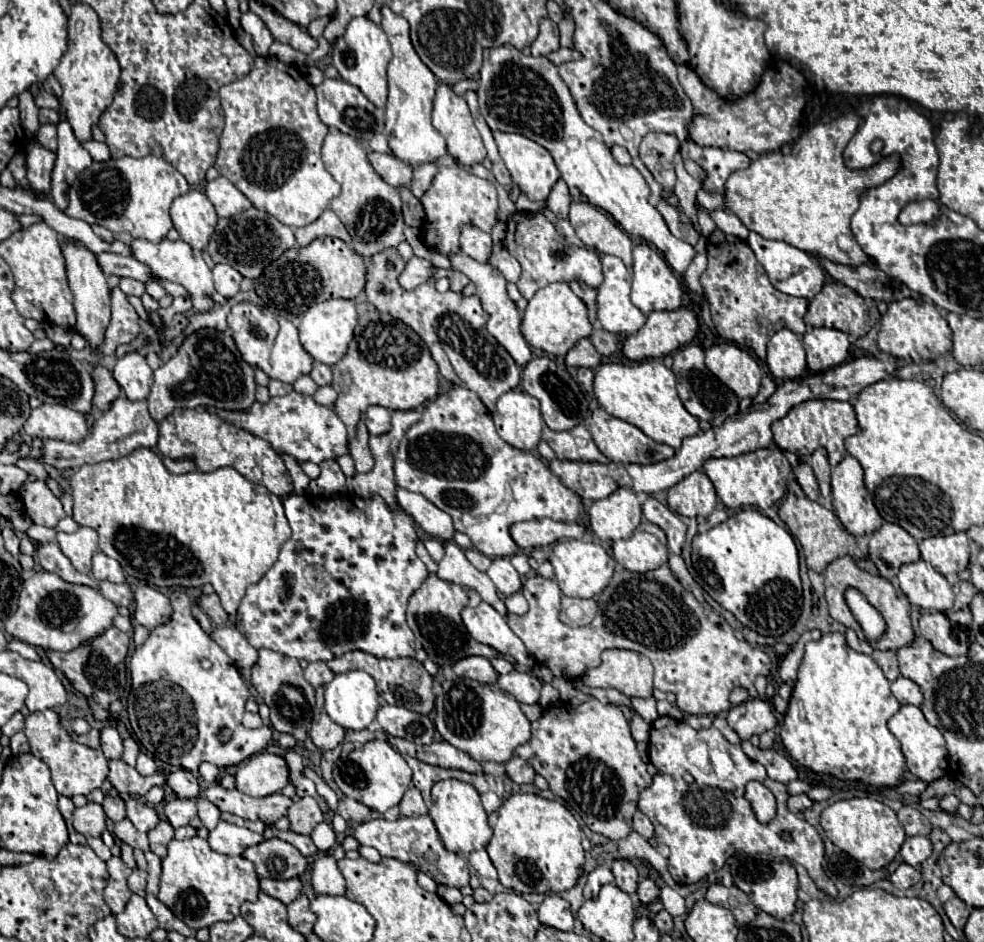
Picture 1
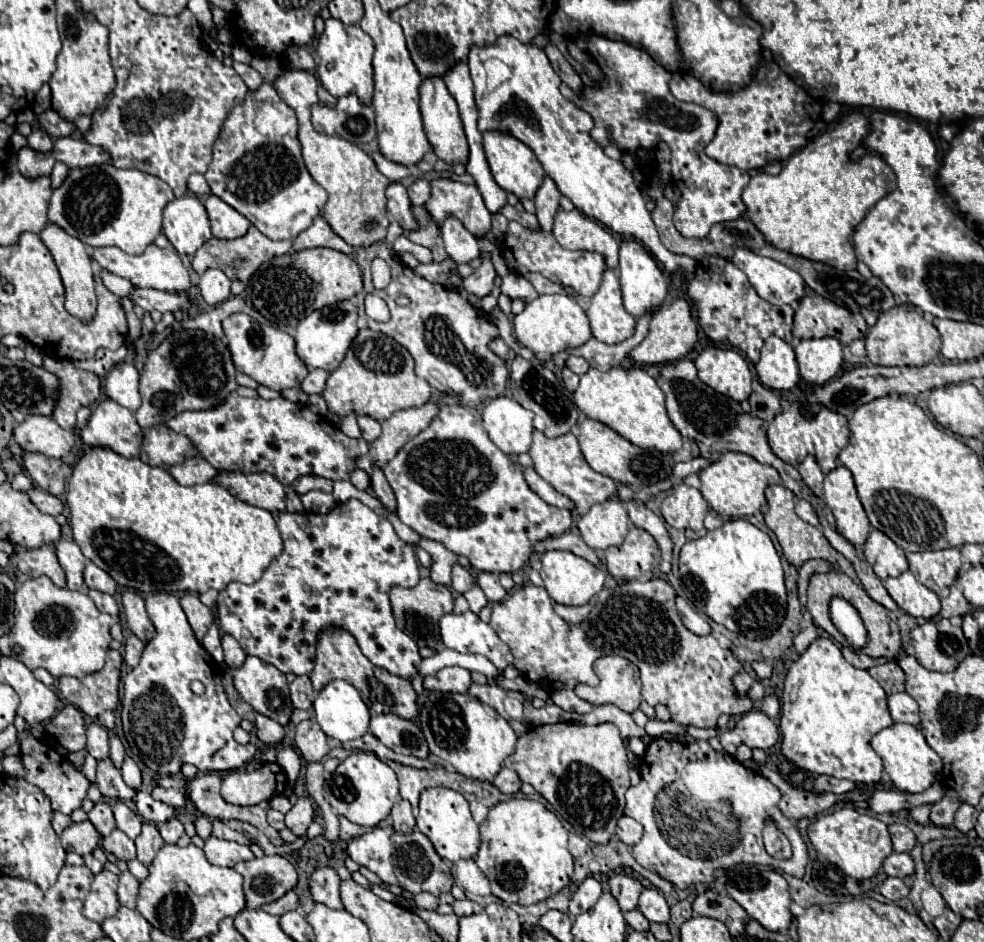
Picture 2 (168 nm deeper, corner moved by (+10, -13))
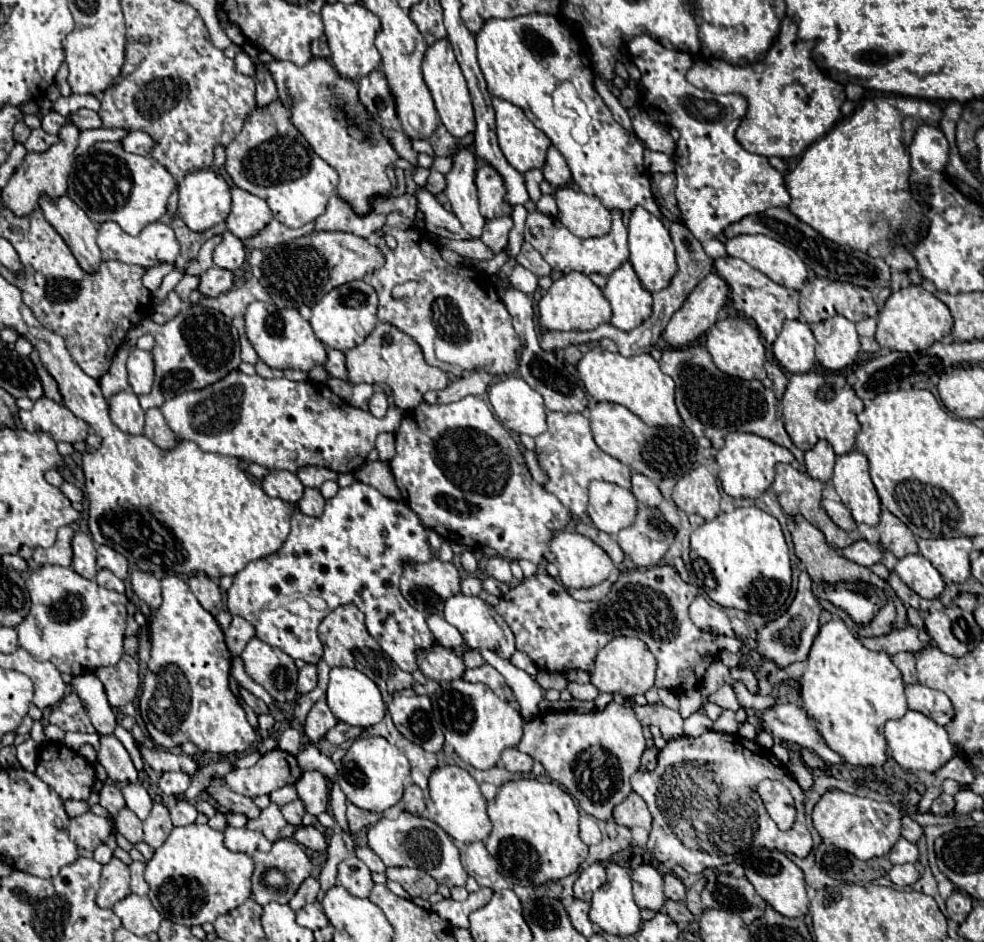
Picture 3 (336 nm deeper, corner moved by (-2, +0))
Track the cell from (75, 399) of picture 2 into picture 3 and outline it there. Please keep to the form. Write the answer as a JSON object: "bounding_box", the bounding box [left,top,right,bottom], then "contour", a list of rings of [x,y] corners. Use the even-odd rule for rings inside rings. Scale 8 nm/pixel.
{"bounding_box":[29,351,63,403],"contour":[[[33,351],[33,353],[29,355],[29,359],[35,363],[35,369],[37,369],[37,373],[39,373],[41,381],[43,381],[45,395],[47,395],[49,399],[57,401],[57,403],[63,403],[63,399],[61,399],[61,393],[59,393],[59,387],[57,387],[57,381],[55,381],[55,379],[49,375],[49,371],[45,371],[45,365],[41,363],[41,357],[37,355],[37,351]]]}

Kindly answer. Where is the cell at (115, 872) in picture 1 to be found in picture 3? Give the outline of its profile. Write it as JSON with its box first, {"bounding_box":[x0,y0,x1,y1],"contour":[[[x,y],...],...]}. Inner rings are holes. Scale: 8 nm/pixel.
{"bounding_box":[97,857,131,909],"contour":[[[113,857],[107,865],[103,865],[97,905],[111,909],[117,901],[125,899],[129,893],[131,893],[129,891],[129,867],[121,859]]]}

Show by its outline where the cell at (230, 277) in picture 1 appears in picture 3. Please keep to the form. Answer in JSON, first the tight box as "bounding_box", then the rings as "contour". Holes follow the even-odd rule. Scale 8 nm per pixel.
{"bounding_box":[213,231,247,271],"contour":[[[225,231],[223,241],[213,251],[215,267],[227,269],[227,271],[237,271],[245,263],[245,257],[247,257],[247,251],[245,251],[241,239],[237,239],[233,233]]]}

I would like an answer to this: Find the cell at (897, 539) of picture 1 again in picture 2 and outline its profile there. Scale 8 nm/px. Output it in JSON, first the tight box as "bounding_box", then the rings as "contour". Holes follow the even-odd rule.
{"bounding_box":[865,530,909,580],"contour":[[[873,530],[869,534],[865,542],[865,558],[881,580],[889,576],[899,576],[909,568],[905,552],[879,530]]]}

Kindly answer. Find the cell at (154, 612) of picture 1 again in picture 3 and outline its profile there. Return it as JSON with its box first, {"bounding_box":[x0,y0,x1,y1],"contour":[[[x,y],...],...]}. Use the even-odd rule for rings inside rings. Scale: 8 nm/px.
{"bounding_box":[131,571,161,611],"contour":[[[133,571],[131,575],[131,585],[135,595],[149,605],[151,611],[155,611],[161,605],[161,587],[159,581],[151,575],[151,573],[143,573],[143,571]]]}

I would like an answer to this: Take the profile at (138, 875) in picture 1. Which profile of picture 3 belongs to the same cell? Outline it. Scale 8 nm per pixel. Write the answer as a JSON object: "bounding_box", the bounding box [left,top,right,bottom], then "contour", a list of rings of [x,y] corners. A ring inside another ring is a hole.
{"bounding_box":[129,861,149,895],"contour":[[[133,861],[129,867],[131,867],[131,891],[133,891],[135,895],[147,895],[149,885],[147,885],[147,881],[143,879],[145,863],[143,863],[143,861]]]}

